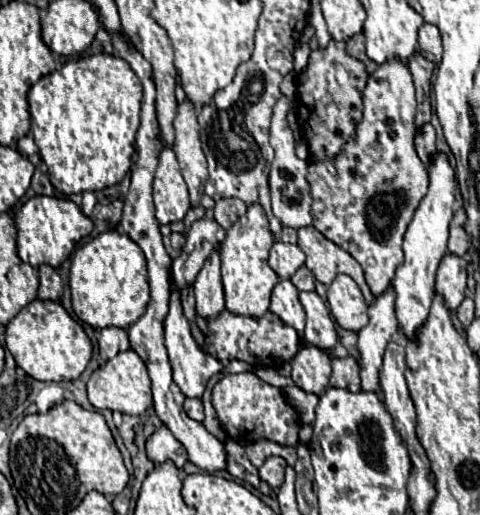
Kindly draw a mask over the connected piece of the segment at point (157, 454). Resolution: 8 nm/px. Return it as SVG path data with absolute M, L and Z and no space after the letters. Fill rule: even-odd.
M161 426L149 440L147 440L147 456L155 462L161 464L165 460L173 460L177 468L183 468L187 462L185 446L173 438L173 434L167 430L167 426Z

